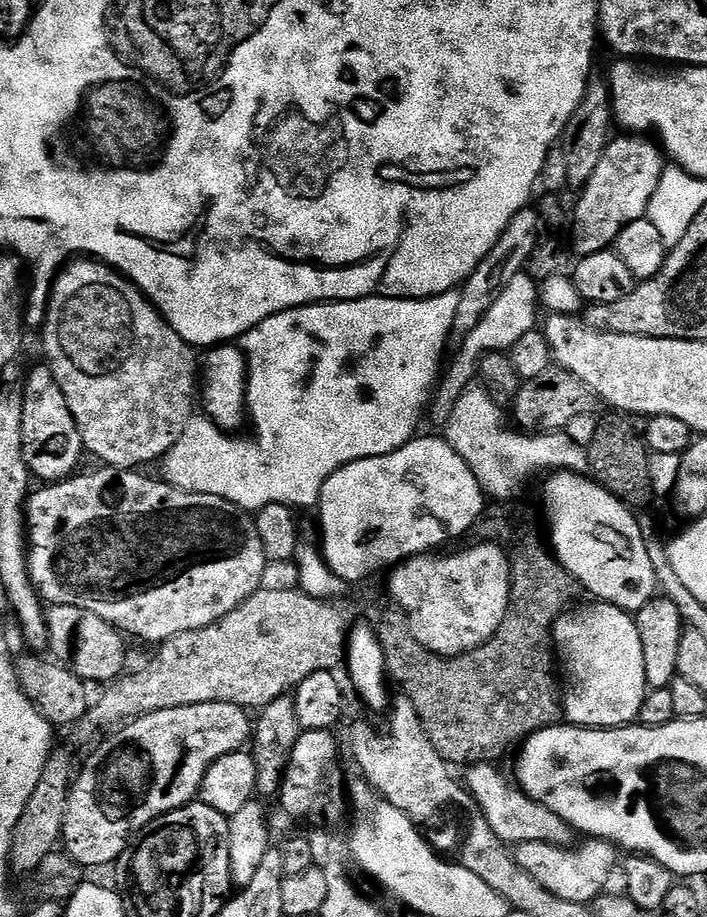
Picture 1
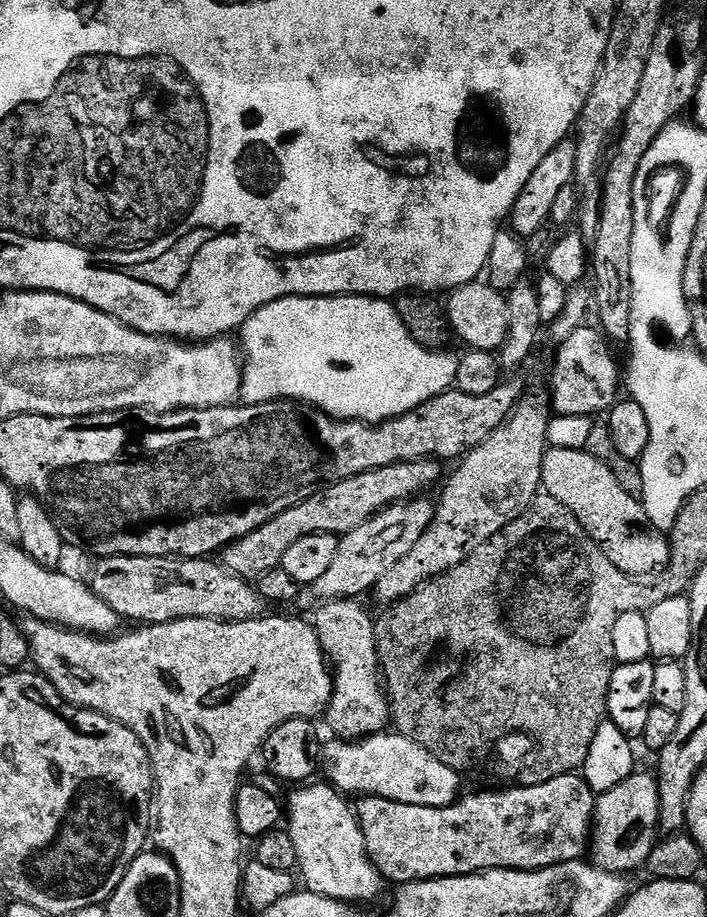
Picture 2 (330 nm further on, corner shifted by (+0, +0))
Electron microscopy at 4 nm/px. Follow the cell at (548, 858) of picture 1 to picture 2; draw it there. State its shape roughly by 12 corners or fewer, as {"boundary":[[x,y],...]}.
{"boundary":[[633,771],[596,798],[590,860],[643,869],[658,839],[658,782]]}

